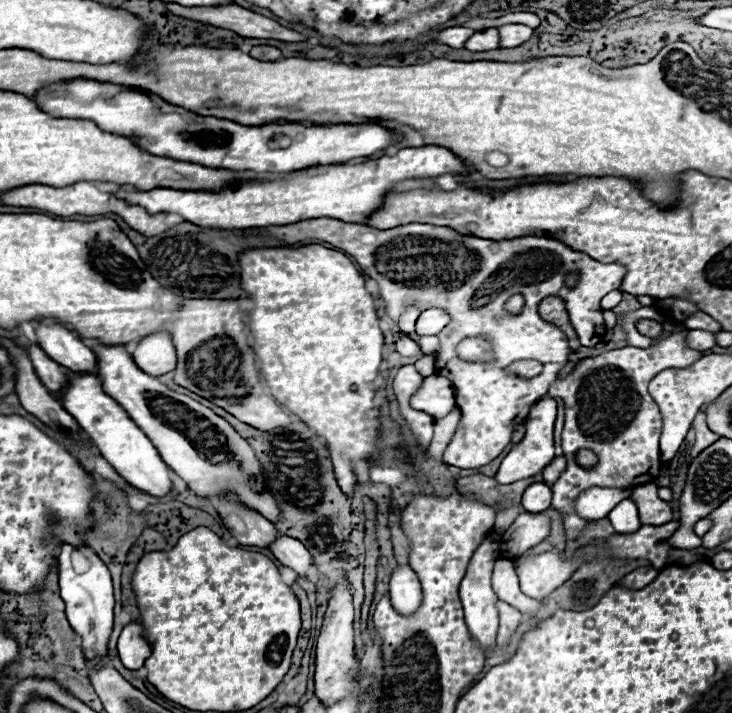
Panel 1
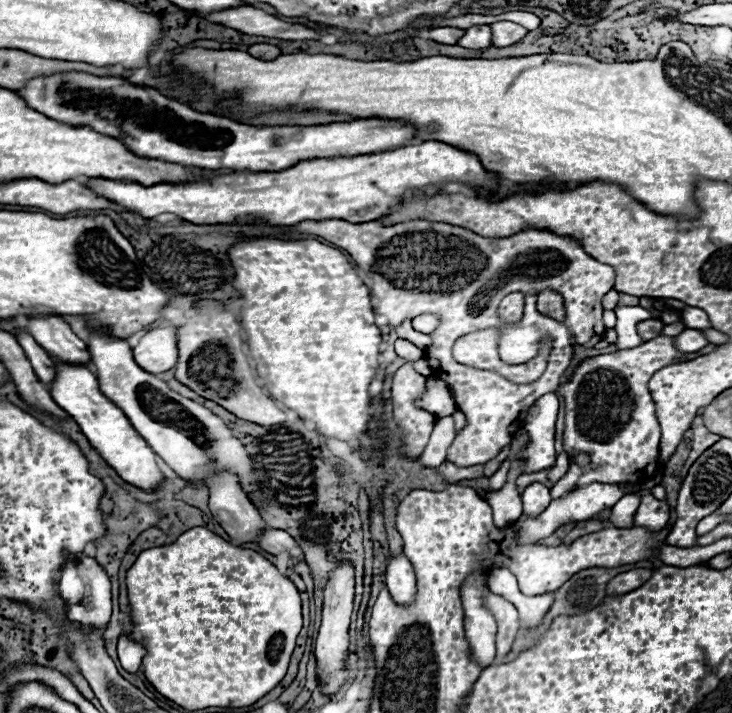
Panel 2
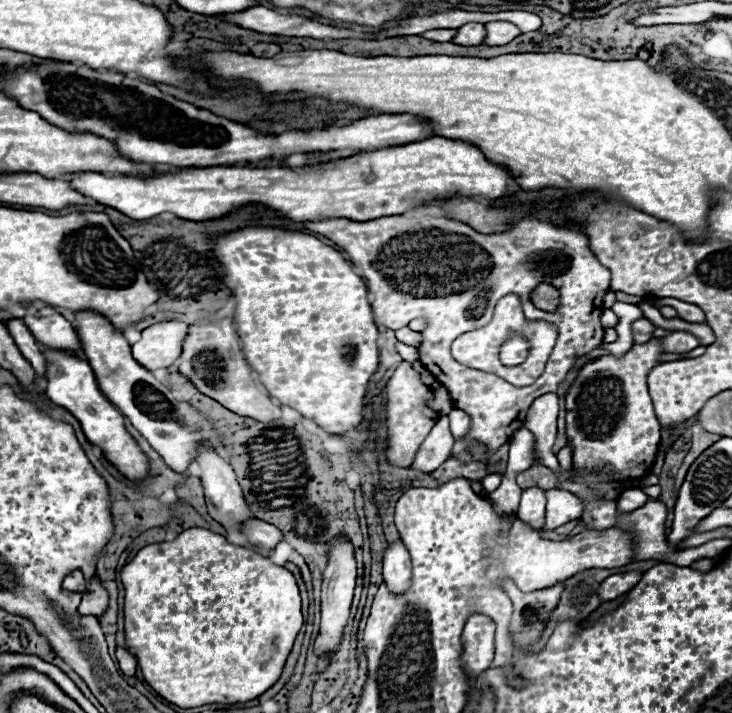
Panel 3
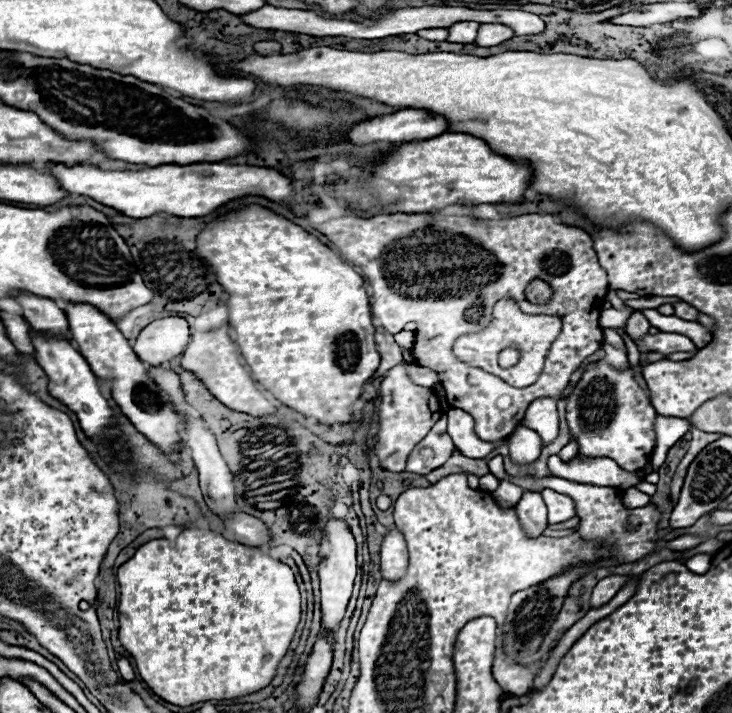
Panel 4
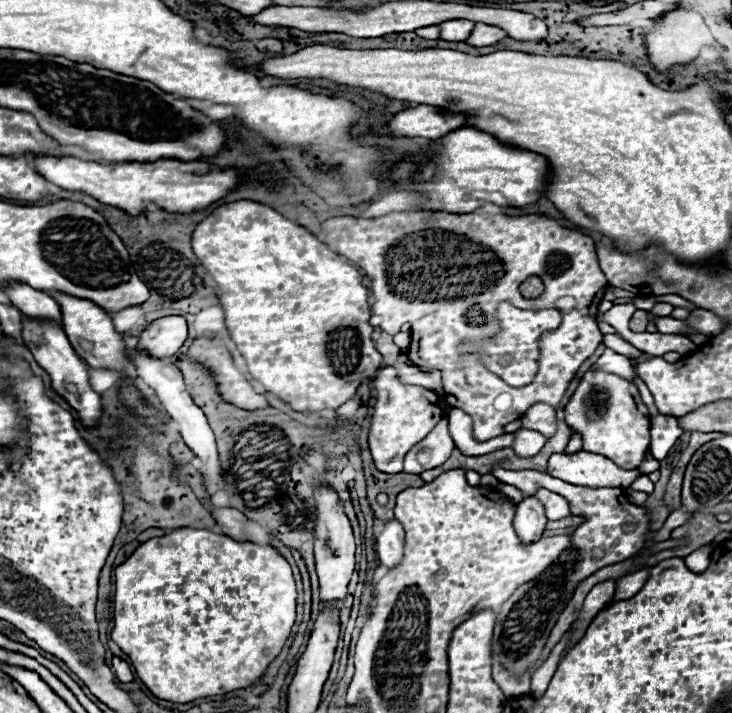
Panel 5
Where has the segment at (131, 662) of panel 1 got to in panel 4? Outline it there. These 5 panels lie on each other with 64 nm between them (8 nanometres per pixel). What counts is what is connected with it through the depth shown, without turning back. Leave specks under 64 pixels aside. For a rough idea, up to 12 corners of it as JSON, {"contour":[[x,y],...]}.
{"contour":[[122,654],[118,658],[118,670],[124,680],[134,678],[130,660]]}

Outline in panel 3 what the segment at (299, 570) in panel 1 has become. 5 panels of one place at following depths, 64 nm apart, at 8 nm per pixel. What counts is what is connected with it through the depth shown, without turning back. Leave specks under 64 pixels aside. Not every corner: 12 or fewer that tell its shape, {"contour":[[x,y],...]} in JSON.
{"contour":[[250,520],[242,532],[250,544],[274,550],[284,540],[276,526]]}

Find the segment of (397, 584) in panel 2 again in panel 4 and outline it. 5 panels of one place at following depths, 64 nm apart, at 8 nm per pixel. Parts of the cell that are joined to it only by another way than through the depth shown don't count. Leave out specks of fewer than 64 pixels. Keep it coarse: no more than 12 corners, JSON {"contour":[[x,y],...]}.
{"contour":[[398,530],[384,536],[382,576],[396,582],[406,574],[408,550]]}

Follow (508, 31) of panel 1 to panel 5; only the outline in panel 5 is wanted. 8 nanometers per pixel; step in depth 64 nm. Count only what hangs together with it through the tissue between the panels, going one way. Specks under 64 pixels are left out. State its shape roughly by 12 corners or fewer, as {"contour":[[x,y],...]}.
{"contour":[[476,24],[466,40],[472,46],[492,46],[508,34],[490,24]]}

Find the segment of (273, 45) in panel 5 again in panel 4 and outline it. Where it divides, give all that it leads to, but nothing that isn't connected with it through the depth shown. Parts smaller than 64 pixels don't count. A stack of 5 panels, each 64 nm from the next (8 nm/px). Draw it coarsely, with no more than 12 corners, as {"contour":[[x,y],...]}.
{"contour":[[278,42],[254,44],[256,54],[270,56],[280,52]]}

